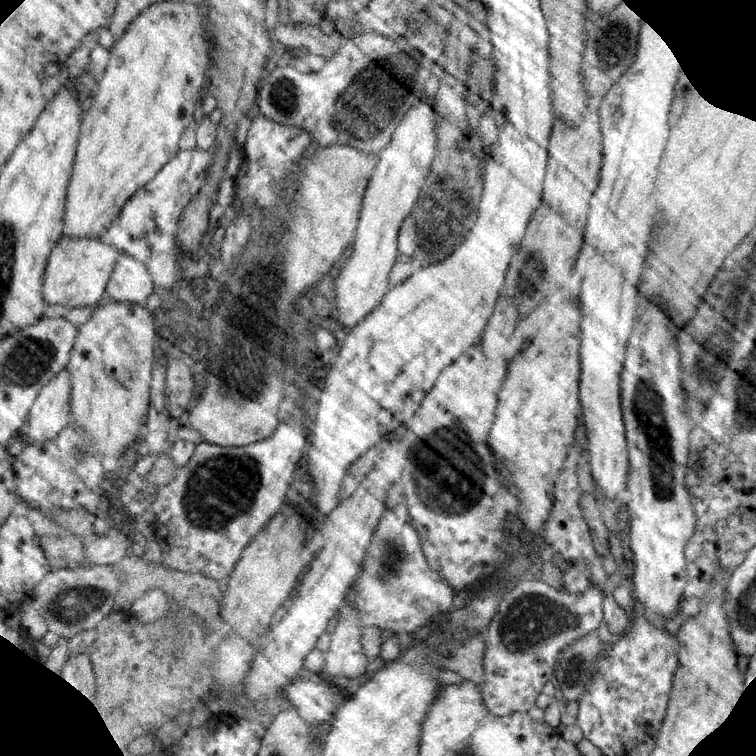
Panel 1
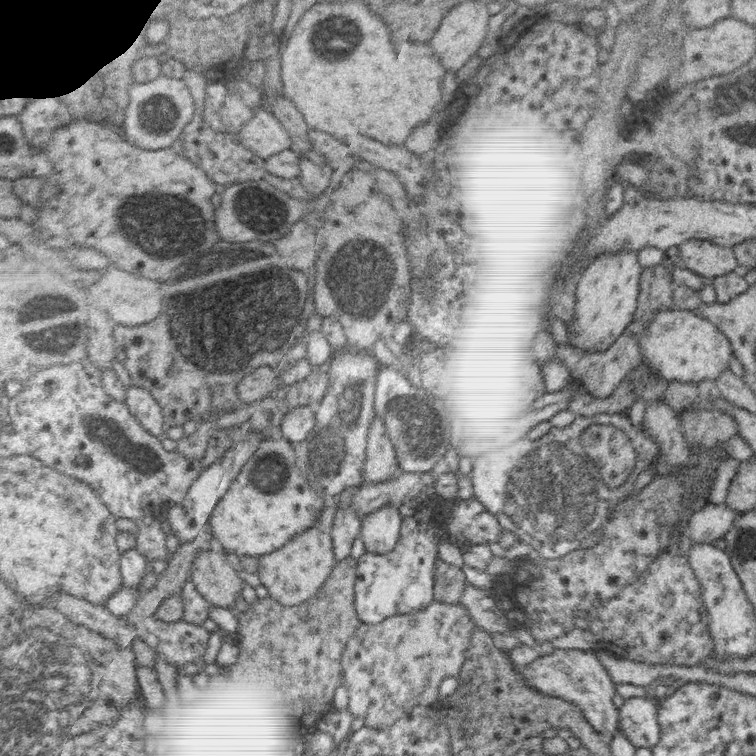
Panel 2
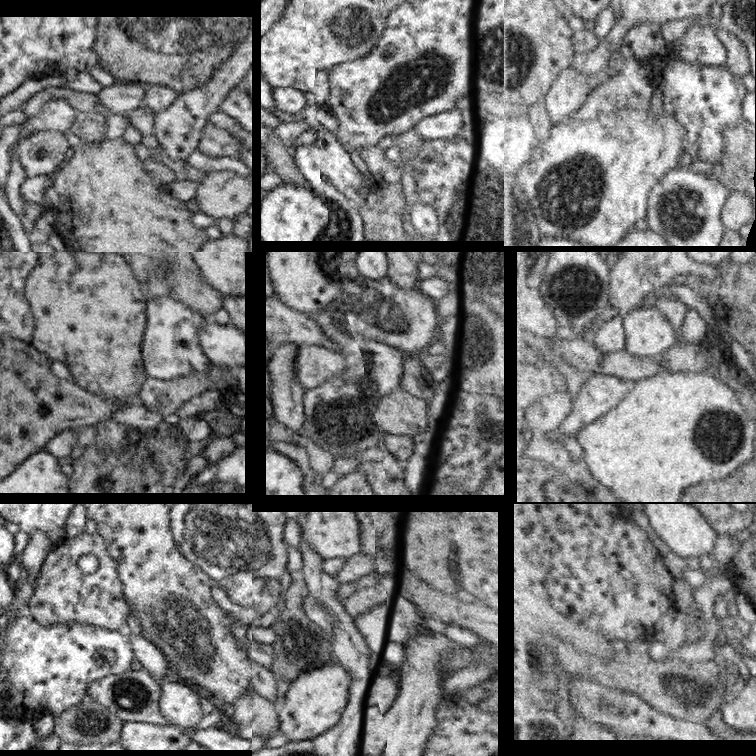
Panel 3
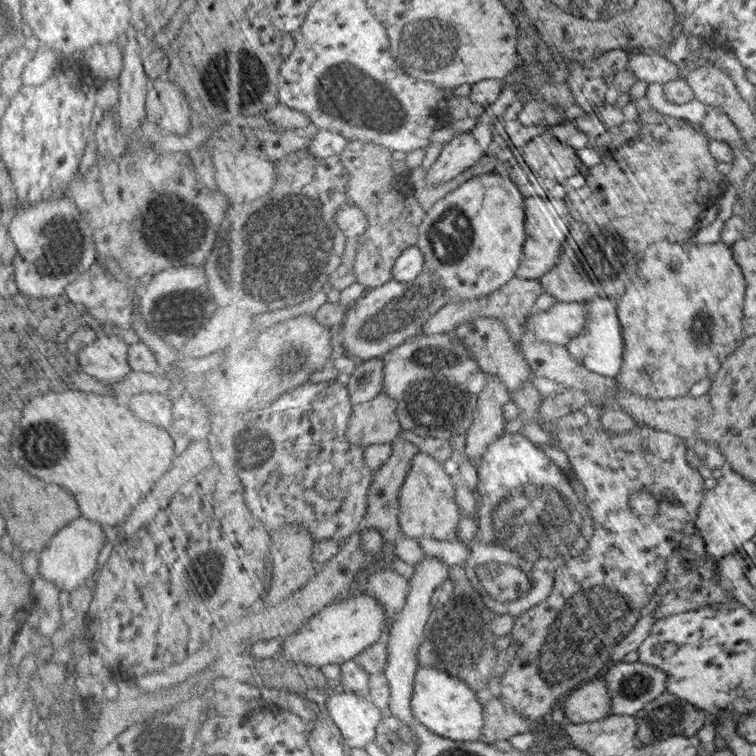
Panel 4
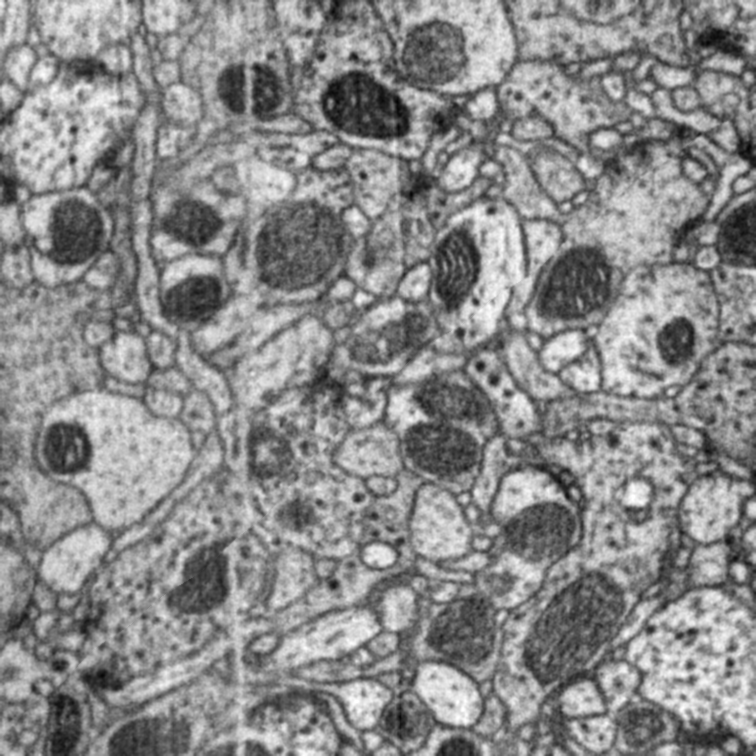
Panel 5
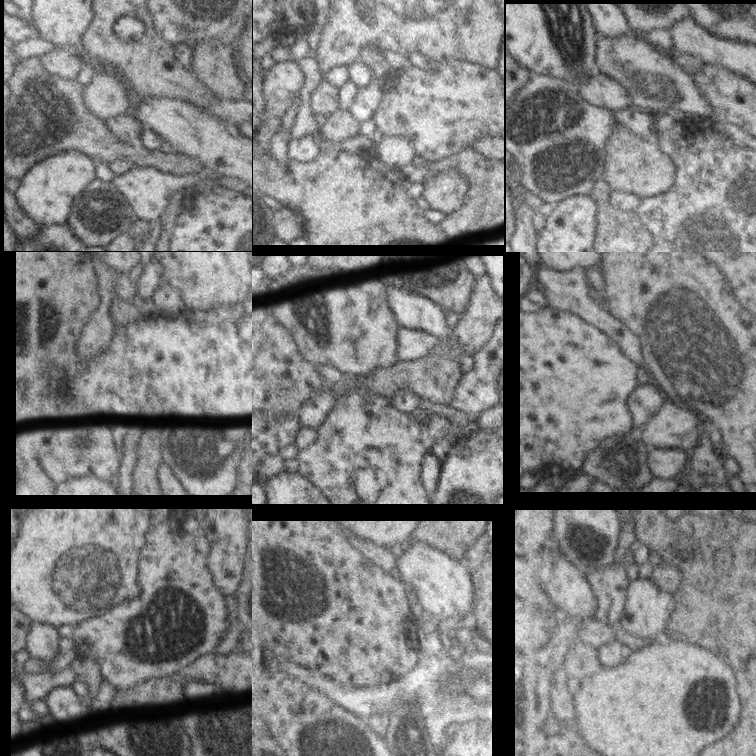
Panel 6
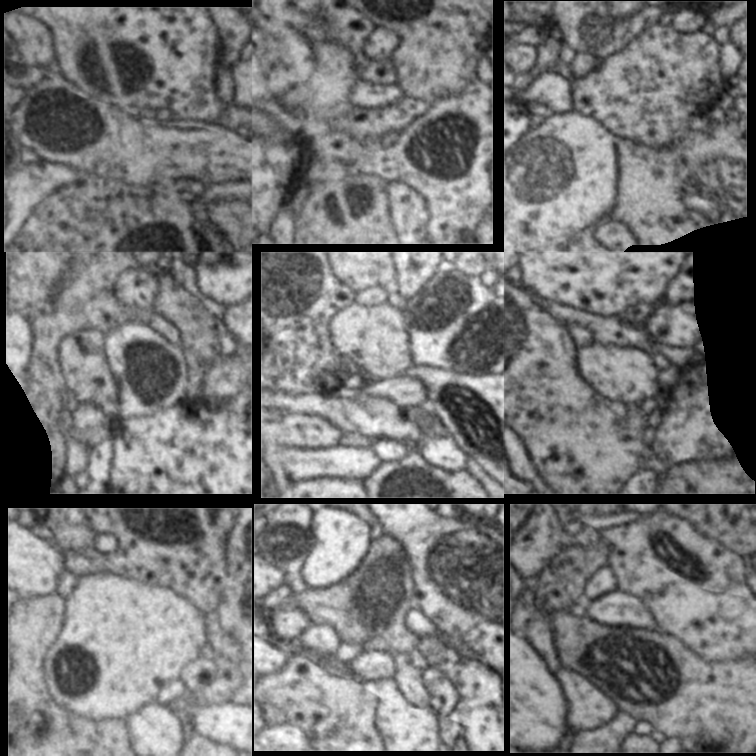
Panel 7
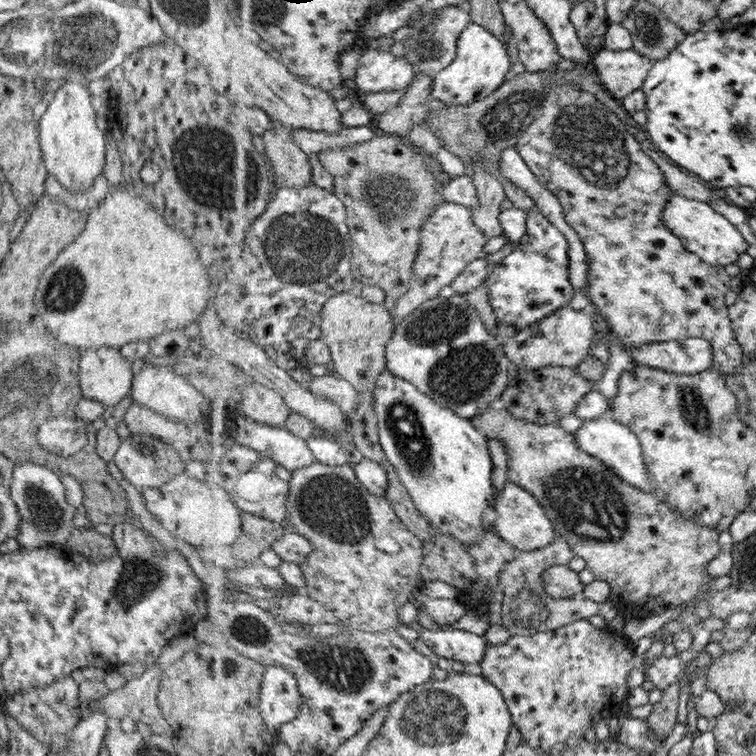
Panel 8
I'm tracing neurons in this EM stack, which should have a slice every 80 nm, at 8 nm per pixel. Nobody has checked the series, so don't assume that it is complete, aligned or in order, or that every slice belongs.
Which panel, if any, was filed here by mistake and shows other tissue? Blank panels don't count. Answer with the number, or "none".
1

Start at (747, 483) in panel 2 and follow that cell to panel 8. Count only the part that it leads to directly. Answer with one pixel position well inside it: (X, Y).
(622, 72)

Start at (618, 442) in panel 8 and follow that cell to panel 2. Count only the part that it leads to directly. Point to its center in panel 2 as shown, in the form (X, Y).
(380, 532)

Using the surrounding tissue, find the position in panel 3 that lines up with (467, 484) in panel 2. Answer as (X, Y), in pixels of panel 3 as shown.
(278, 452)

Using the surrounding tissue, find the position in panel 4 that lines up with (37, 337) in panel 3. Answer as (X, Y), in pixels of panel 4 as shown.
(732, 342)

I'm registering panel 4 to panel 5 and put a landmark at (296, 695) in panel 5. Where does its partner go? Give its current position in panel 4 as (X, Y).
(283, 704)

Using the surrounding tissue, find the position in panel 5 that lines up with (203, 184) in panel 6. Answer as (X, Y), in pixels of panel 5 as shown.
(311, 692)

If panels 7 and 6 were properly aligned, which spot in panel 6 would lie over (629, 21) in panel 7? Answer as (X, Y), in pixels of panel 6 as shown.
(444, 174)

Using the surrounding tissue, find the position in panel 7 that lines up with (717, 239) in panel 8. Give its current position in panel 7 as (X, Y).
(622, 373)

